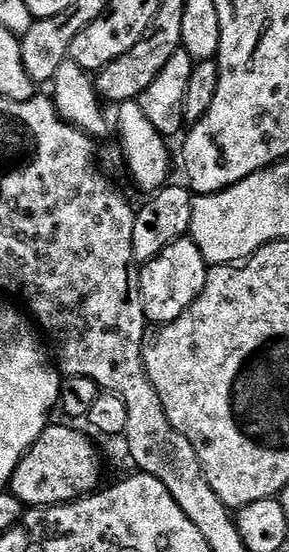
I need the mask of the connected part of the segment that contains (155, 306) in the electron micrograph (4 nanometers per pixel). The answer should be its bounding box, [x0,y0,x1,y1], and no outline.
[141,236,208,324]

